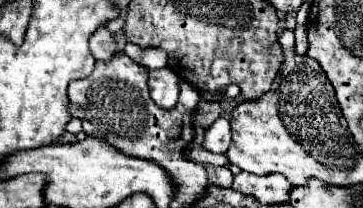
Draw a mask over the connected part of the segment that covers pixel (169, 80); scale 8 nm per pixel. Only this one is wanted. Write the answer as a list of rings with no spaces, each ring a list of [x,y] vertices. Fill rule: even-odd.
[[[170,69],[148,71],[148,87],[154,103],[162,109],[172,109],[178,101],[178,75]]]

